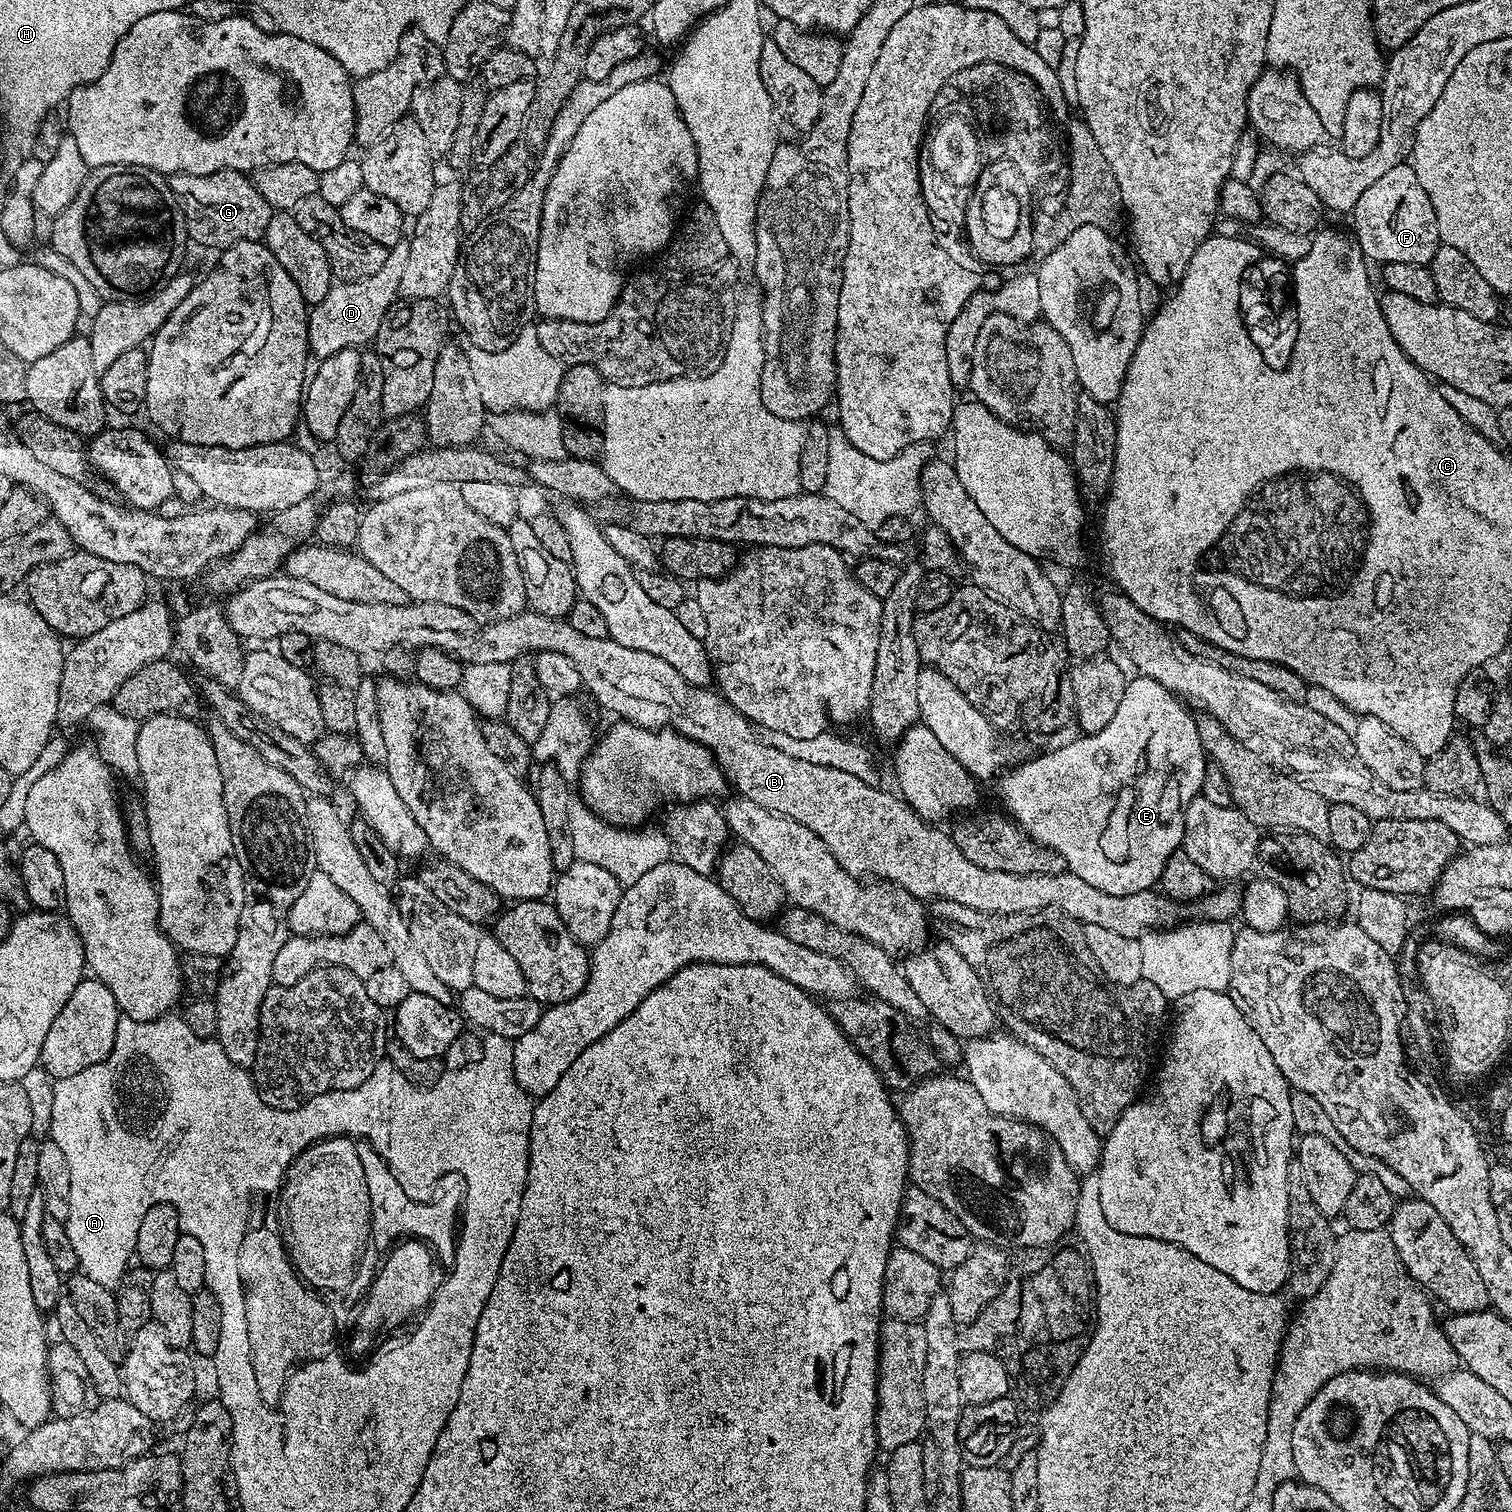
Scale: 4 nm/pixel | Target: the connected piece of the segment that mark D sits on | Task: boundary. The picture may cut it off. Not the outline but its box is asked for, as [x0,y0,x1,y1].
[308,243,408,358]

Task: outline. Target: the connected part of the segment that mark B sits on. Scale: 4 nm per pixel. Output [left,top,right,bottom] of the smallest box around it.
[226,574,1173,938]

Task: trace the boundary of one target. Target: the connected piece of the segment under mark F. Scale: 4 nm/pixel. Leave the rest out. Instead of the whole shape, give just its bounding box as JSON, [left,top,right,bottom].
[1350,162,1442,266]

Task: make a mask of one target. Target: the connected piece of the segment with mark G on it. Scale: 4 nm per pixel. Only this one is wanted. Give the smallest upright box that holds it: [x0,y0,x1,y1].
[168,168,274,250]

